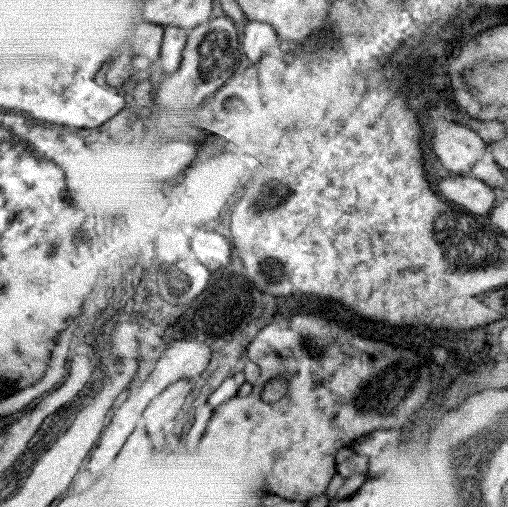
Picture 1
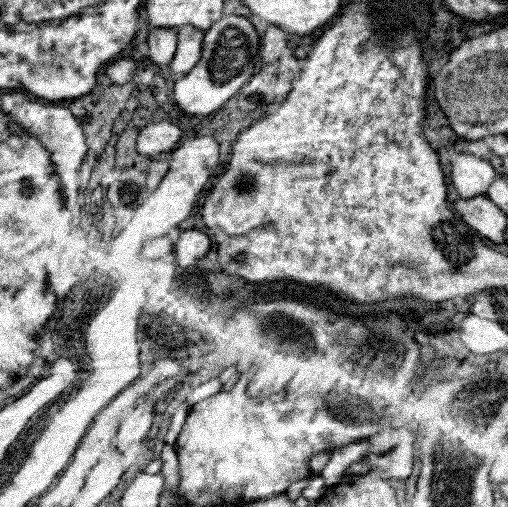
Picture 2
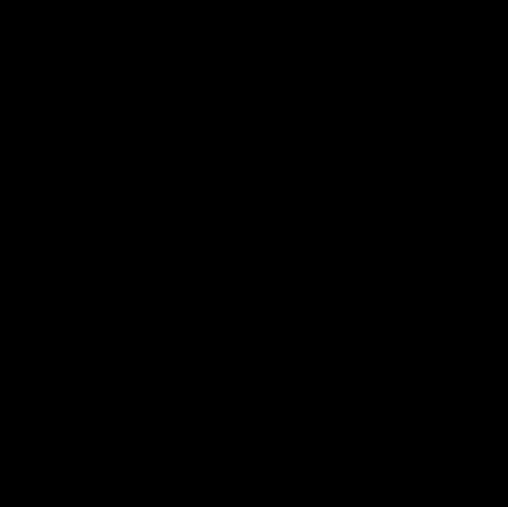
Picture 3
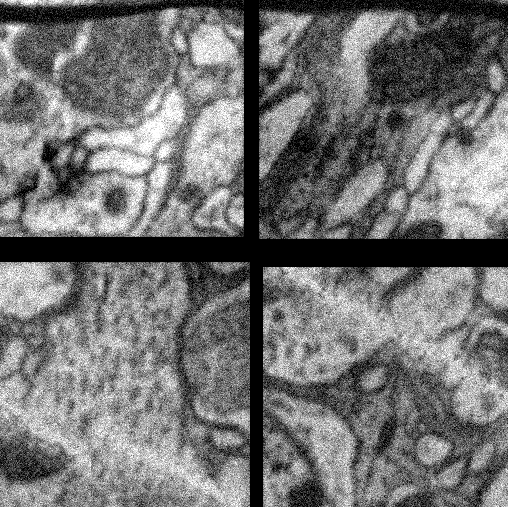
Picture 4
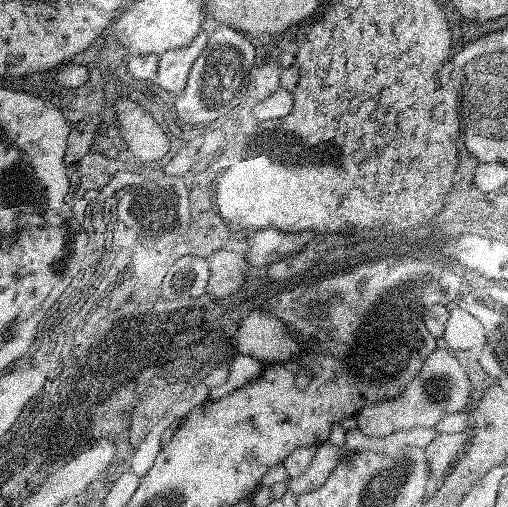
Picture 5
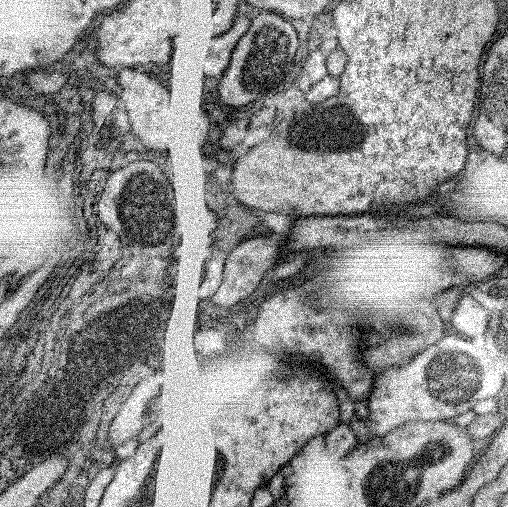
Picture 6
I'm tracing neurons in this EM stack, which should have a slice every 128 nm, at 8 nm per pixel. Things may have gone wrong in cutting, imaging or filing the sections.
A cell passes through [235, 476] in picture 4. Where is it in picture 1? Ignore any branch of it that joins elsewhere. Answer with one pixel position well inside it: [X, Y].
[457, 149]

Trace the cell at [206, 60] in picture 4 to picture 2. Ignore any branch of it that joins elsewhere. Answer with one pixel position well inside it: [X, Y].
[482, 337]

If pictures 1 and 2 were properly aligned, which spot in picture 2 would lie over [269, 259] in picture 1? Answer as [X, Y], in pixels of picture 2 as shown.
[234, 252]

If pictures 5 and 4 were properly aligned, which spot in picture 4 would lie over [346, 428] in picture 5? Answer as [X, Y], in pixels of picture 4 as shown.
[78, 137]

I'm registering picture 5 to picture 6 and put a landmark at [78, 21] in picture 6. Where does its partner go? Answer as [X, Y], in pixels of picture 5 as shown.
[83, 11]

